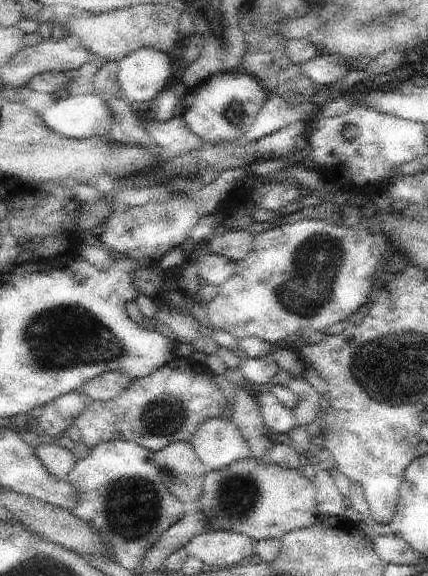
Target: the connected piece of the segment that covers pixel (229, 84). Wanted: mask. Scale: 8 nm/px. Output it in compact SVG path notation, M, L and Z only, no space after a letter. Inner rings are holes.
M240 69L236 71L219 72L209 76L197 86L188 87L183 99L183 120L189 130L207 146L217 146L223 142L230 145L243 138L247 130L253 126L257 114L267 102L266 90L256 78L245 74Z

